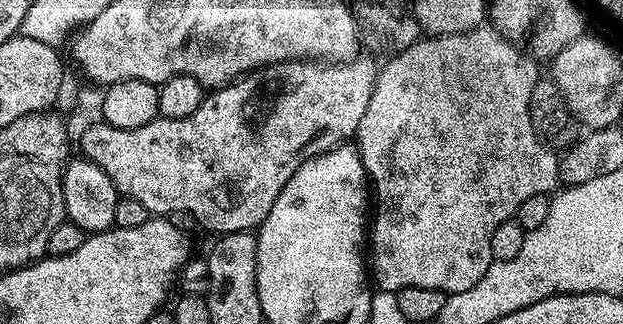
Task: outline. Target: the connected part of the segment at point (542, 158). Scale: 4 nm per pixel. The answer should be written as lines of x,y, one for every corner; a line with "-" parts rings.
493,28
469,30
463,34
444,34
426,36
415,41
413,46
393,55
386,67
377,71
368,106
364,108
364,120
360,120
356,135
356,147
362,155
363,168
366,169
372,190
378,193
378,211
372,214
372,229
368,234
368,254
374,257
372,278
378,281
378,290
400,291
404,288
432,288
441,294
452,295
468,292
484,272
488,272
492,261
492,232
500,224
511,221
517,215
520,204
528,196
550,194
559,189
559,155
536,136
530,119
532,88
540,80
538,66
529,53
523,52
509,38
502,37

